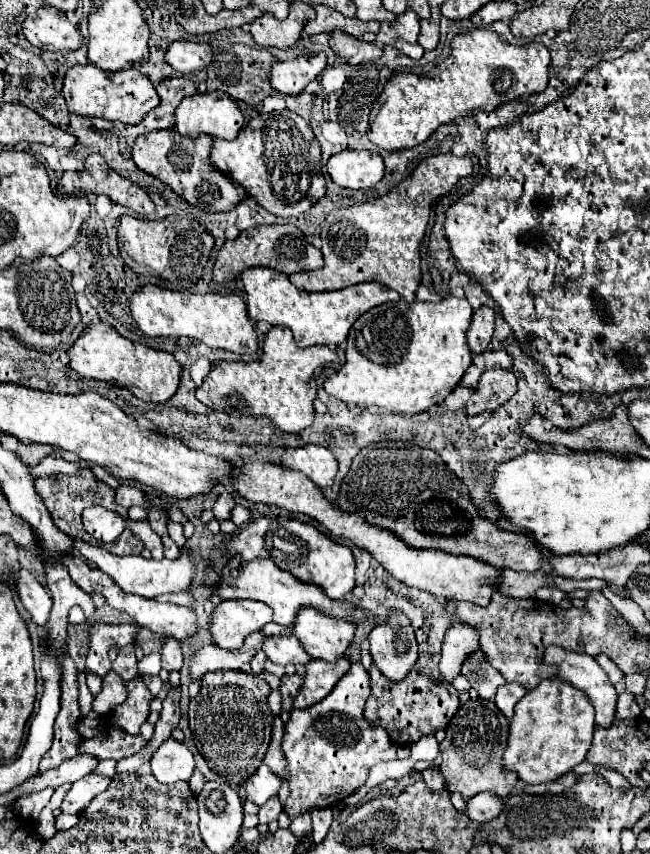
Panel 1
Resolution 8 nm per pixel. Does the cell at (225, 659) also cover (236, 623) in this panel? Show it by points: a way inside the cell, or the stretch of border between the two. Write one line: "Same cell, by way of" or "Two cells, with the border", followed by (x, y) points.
Two cells, with the border (213, 644), (216, 644), (218, 647), (221, 647), (222, 649), (239, 649), (245, 643), (245, 638), (248, 635), (254, 634), (255, 632), (259, 632)

